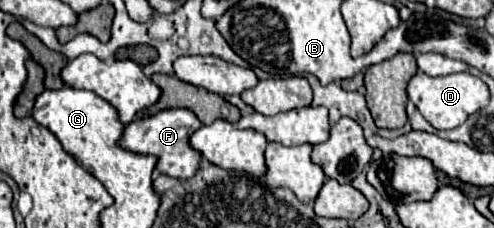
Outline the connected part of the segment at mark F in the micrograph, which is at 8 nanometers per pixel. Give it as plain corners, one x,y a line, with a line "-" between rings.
161,110
155,116
149,118
141,118
141,120
133,120
129,124
125,124
125,130
121,134
121,146
129,152
135,154
153,154
157,156
157,166
155,170
159,174
171,176
171,178
191,178
201,162
199,152
195,152
189,146
189,136
201,128
201,122
197,120
197,116
191,110

